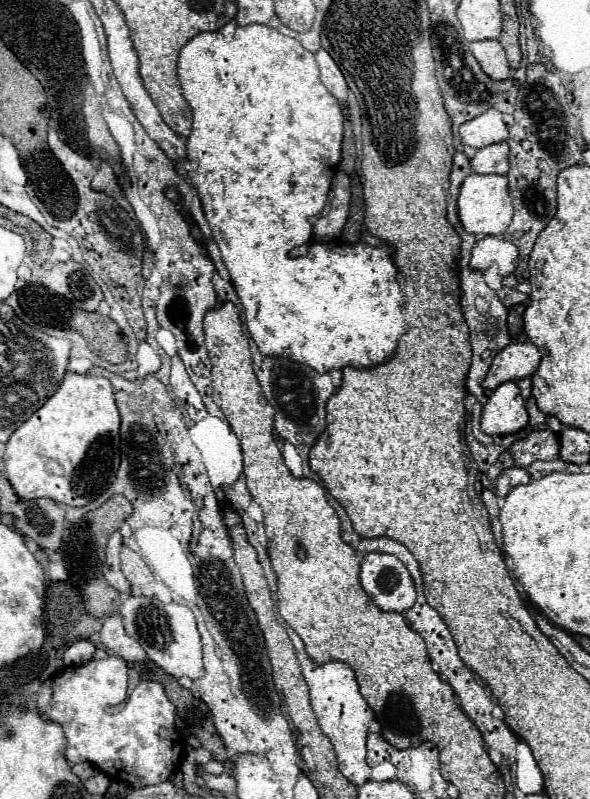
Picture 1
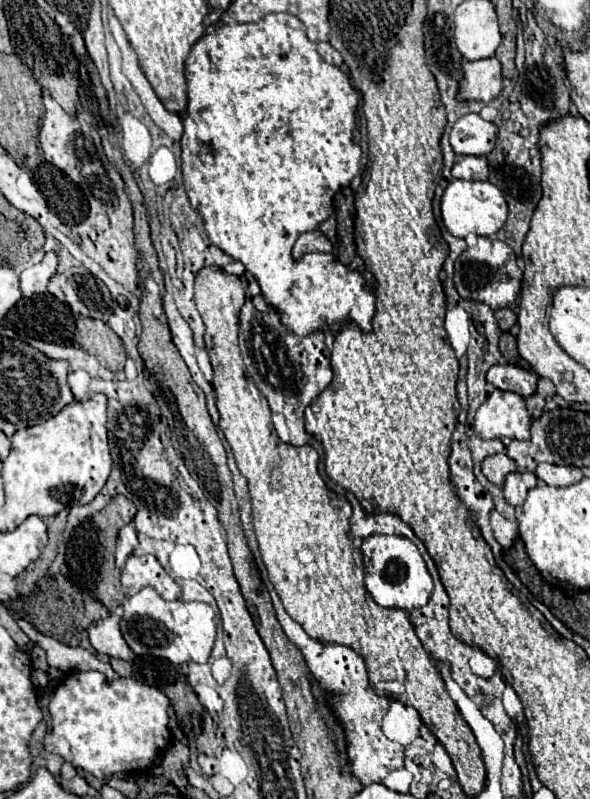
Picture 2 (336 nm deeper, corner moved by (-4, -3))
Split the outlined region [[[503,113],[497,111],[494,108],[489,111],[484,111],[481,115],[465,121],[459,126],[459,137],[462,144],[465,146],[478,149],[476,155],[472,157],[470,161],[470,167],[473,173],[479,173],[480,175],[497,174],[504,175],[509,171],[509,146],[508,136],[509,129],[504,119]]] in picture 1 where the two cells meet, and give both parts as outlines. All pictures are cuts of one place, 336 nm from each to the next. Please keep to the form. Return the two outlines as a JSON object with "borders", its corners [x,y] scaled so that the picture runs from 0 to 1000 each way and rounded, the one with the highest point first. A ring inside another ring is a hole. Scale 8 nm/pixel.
{"borders":[[[[836,135],[783,154],[776,161],[783,180],[815,186],[837,179],[859,178],[863,161],[851,144],[849,139]]],[[[851,176],[825,181],[807,189],[807,194],[797,200],[802,217],[814,219],[842,218],[854,219],[863,214],[863,183]]]]}

